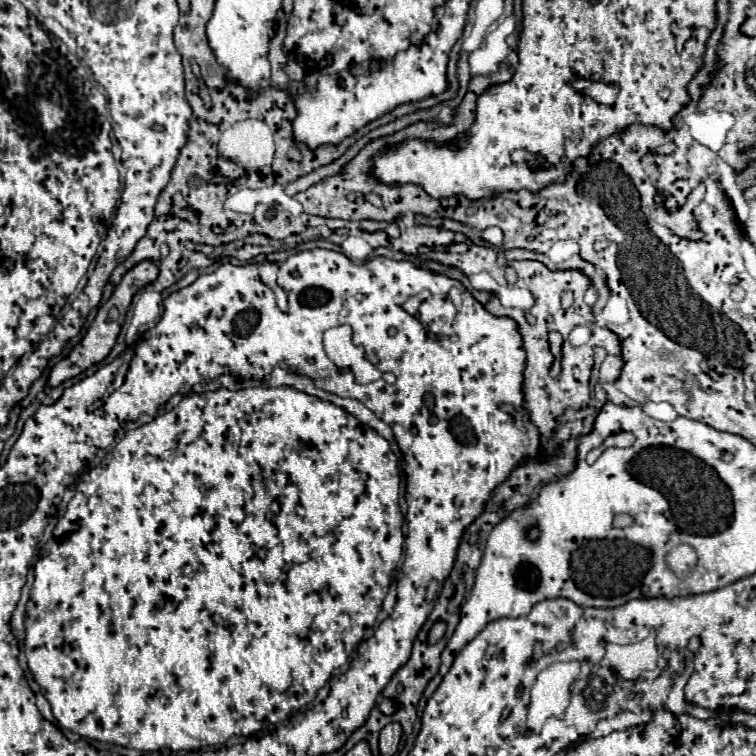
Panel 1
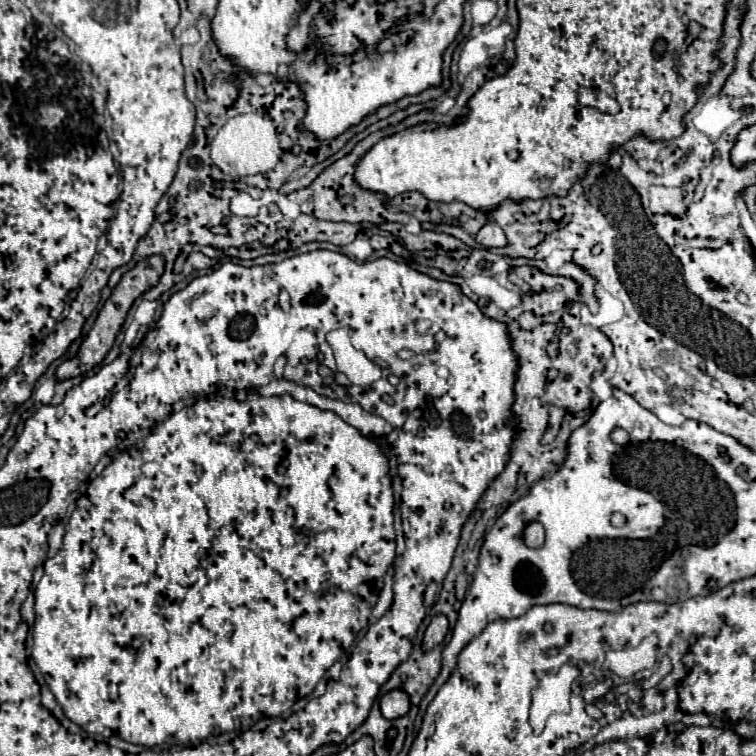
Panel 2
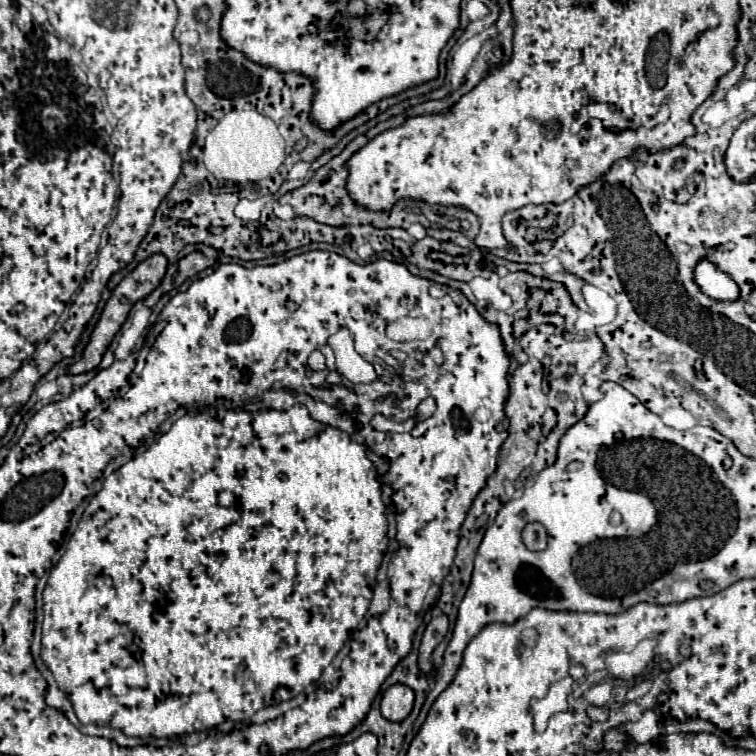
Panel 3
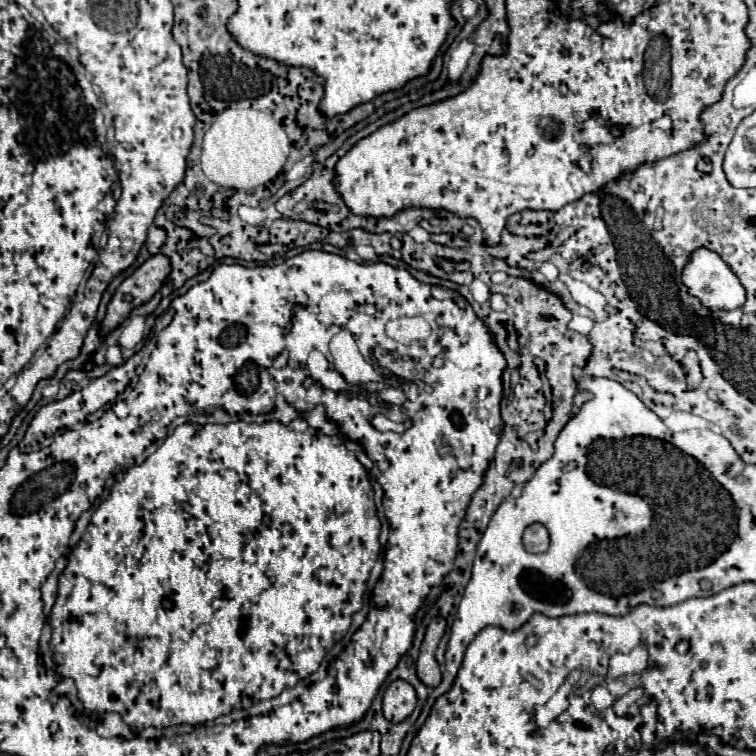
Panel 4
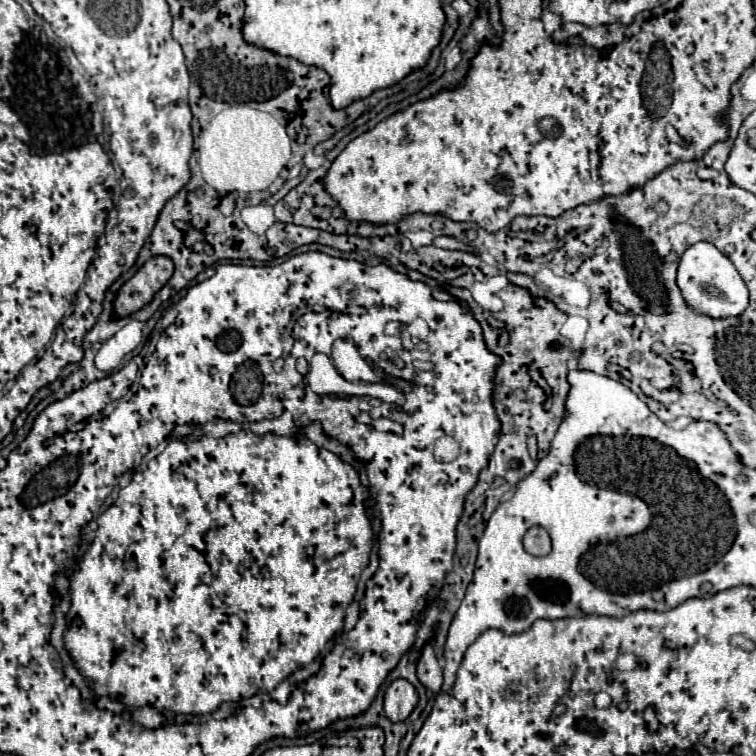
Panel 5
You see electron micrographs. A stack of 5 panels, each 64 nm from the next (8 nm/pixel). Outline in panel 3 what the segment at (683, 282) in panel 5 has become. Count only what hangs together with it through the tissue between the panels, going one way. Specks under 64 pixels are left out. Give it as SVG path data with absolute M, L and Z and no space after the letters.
M702 258L694 268L694 282L698 288L718 302L736 302L740 300L740 288L738 284L718 266L706 258Z

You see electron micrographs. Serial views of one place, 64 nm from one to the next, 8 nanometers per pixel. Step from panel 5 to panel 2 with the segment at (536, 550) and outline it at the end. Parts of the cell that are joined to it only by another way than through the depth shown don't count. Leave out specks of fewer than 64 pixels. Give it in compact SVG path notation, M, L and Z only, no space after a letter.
M530 522L526 526L524 542L528 548L542 548L544 546L544 528L540 522Z

